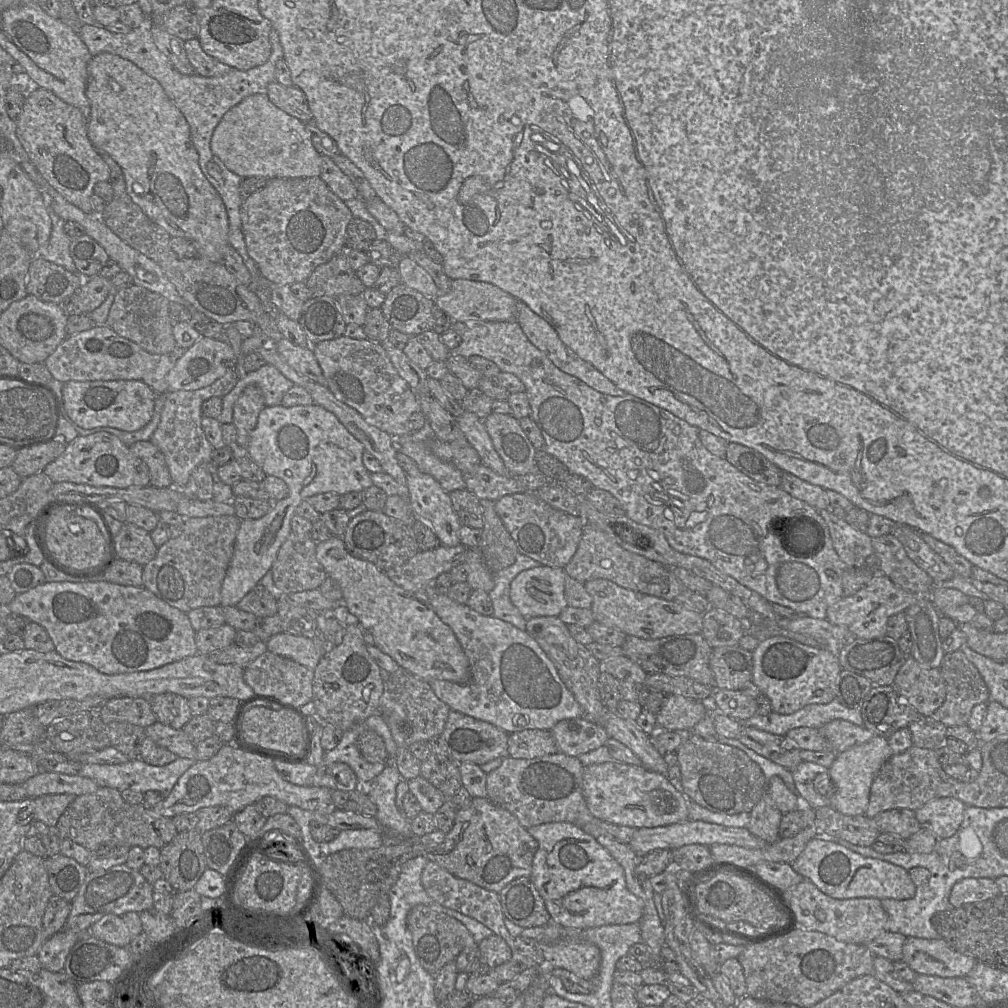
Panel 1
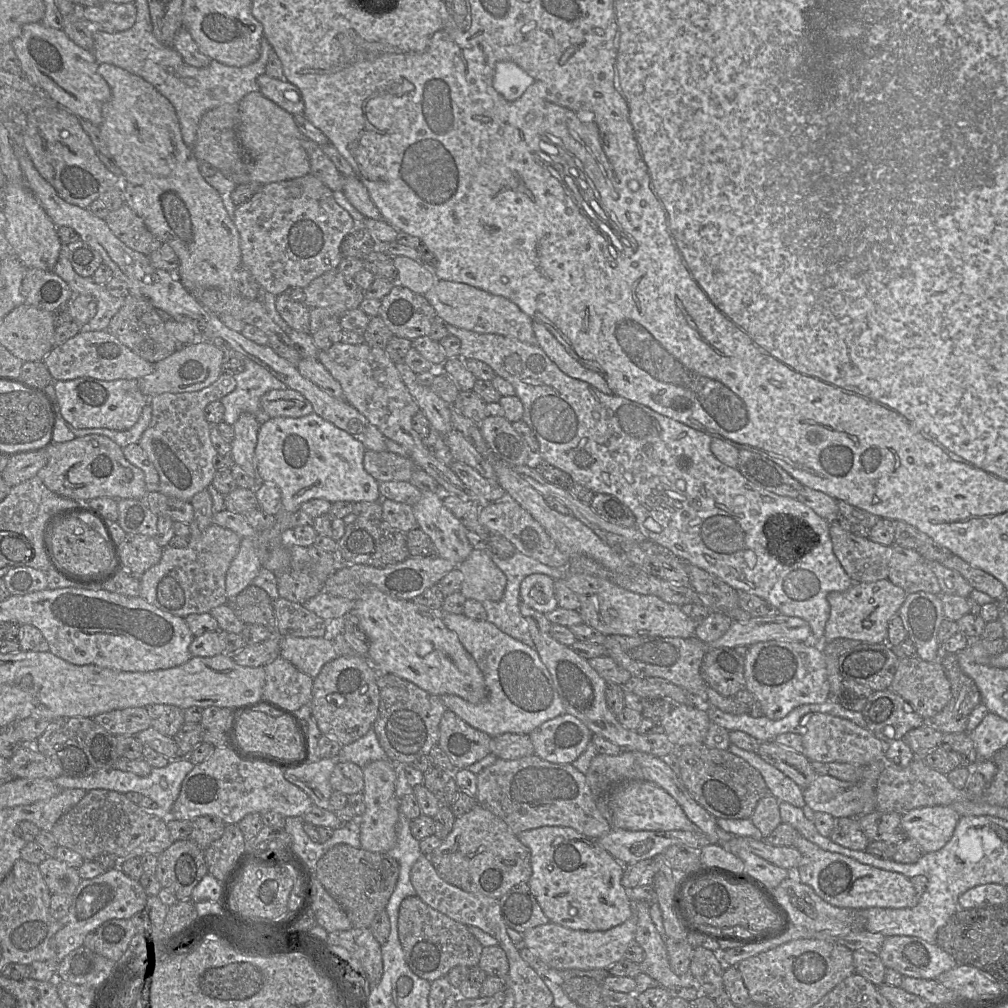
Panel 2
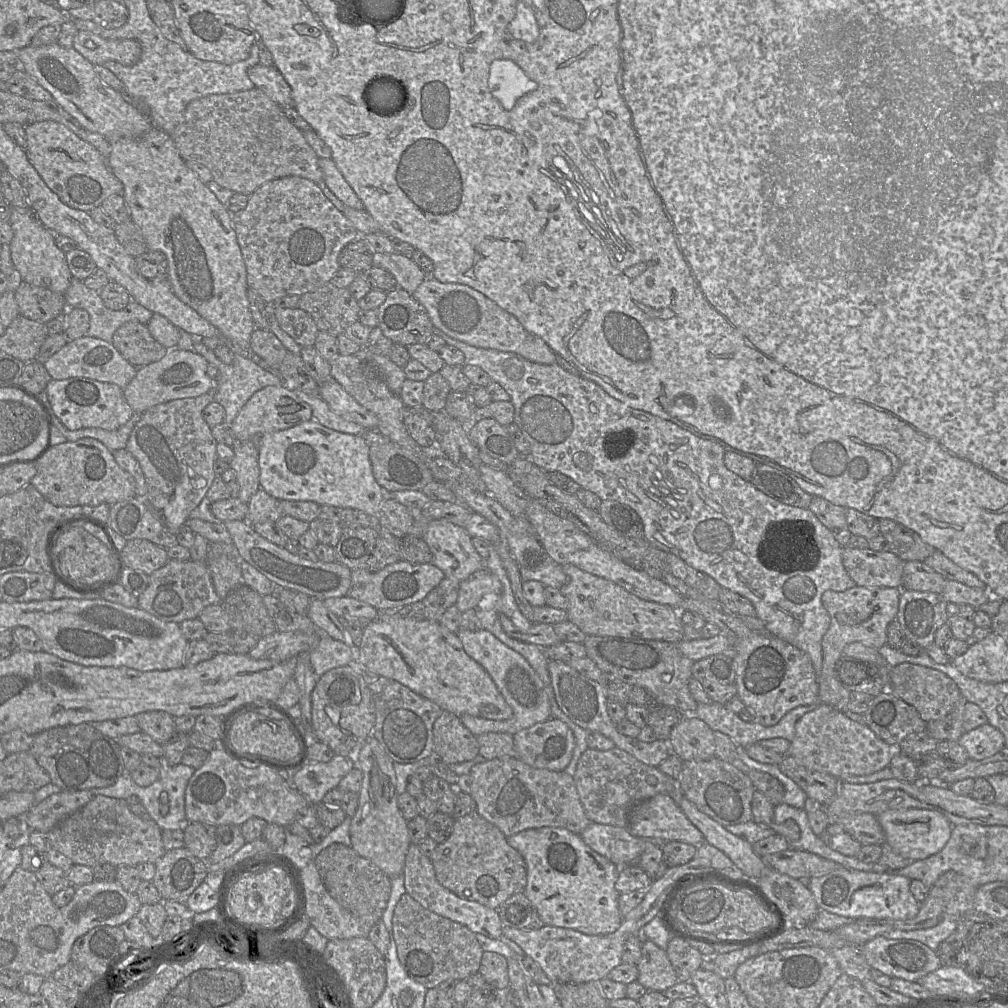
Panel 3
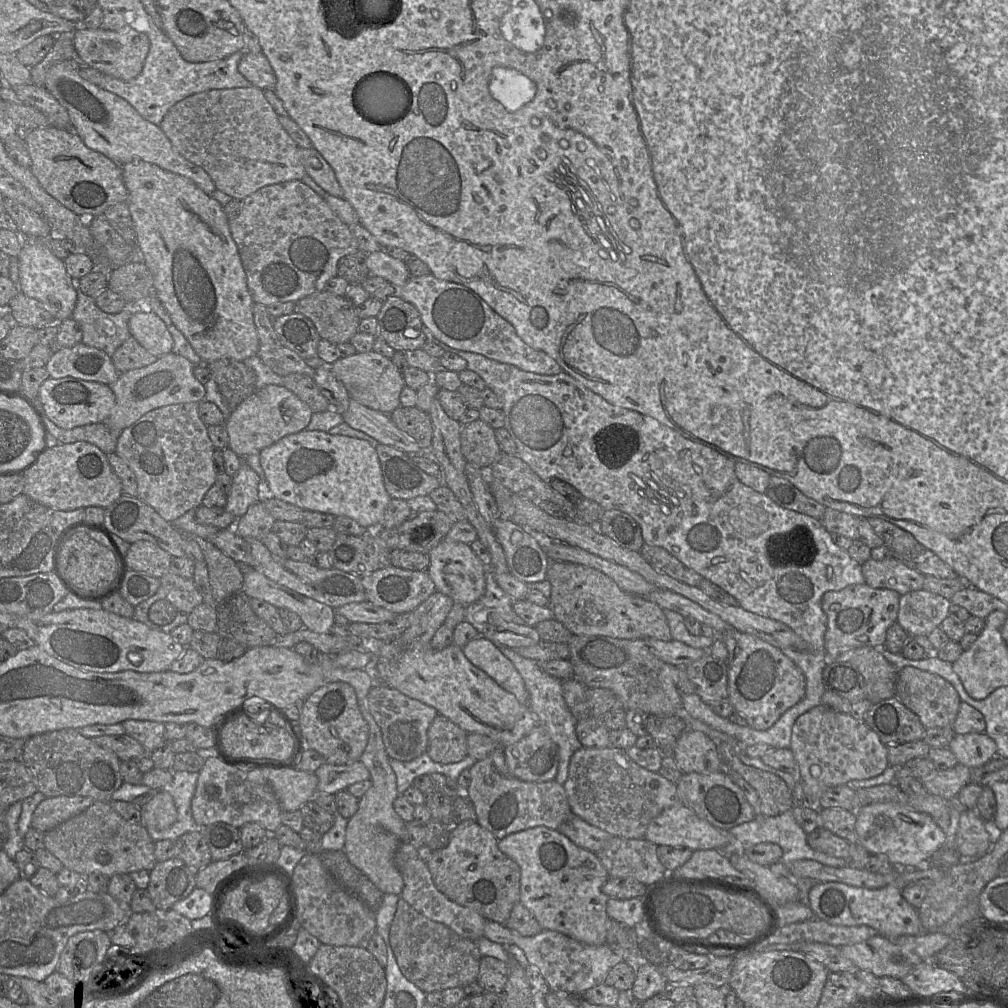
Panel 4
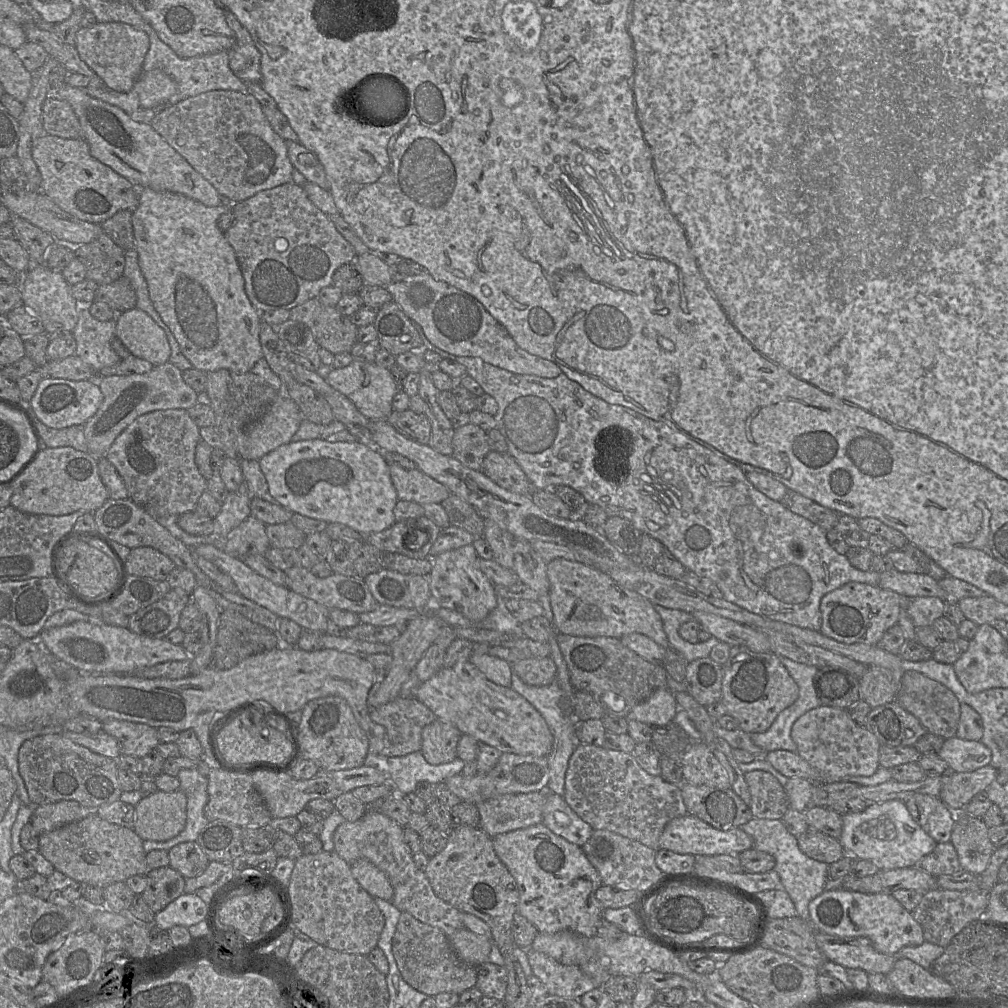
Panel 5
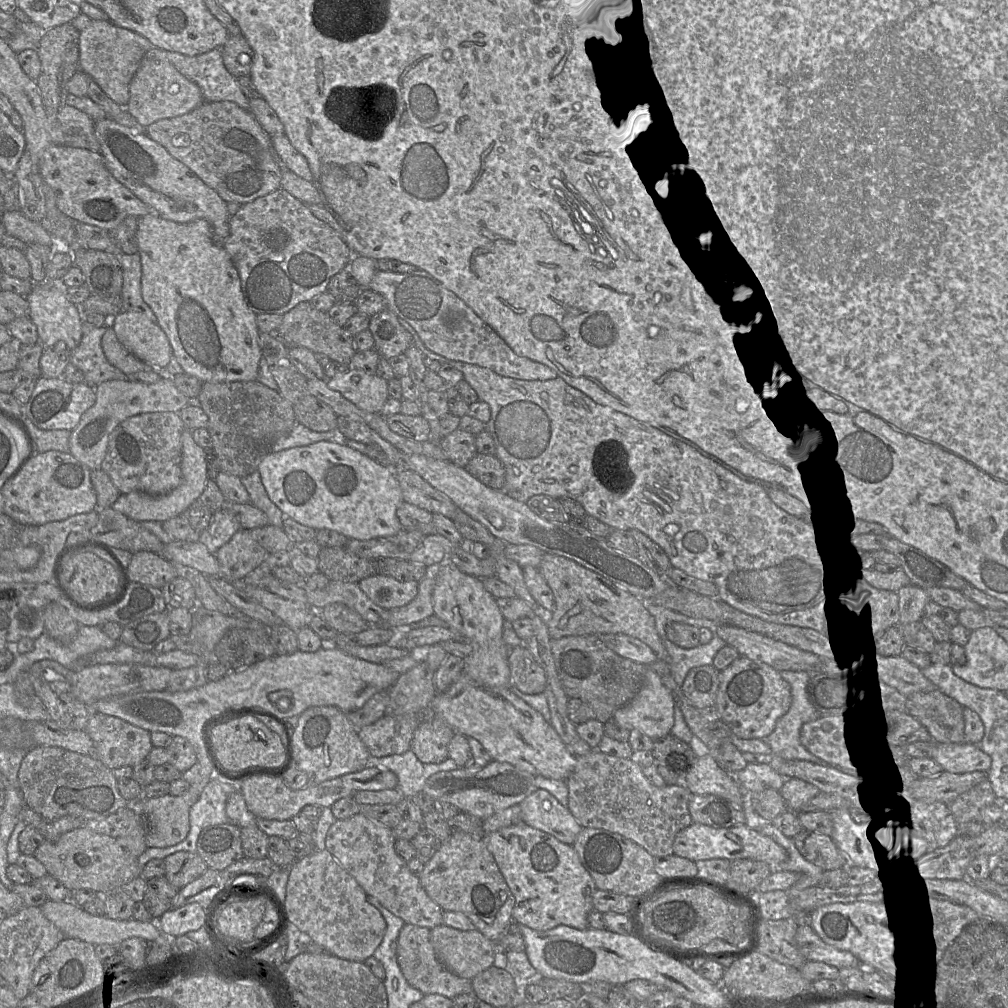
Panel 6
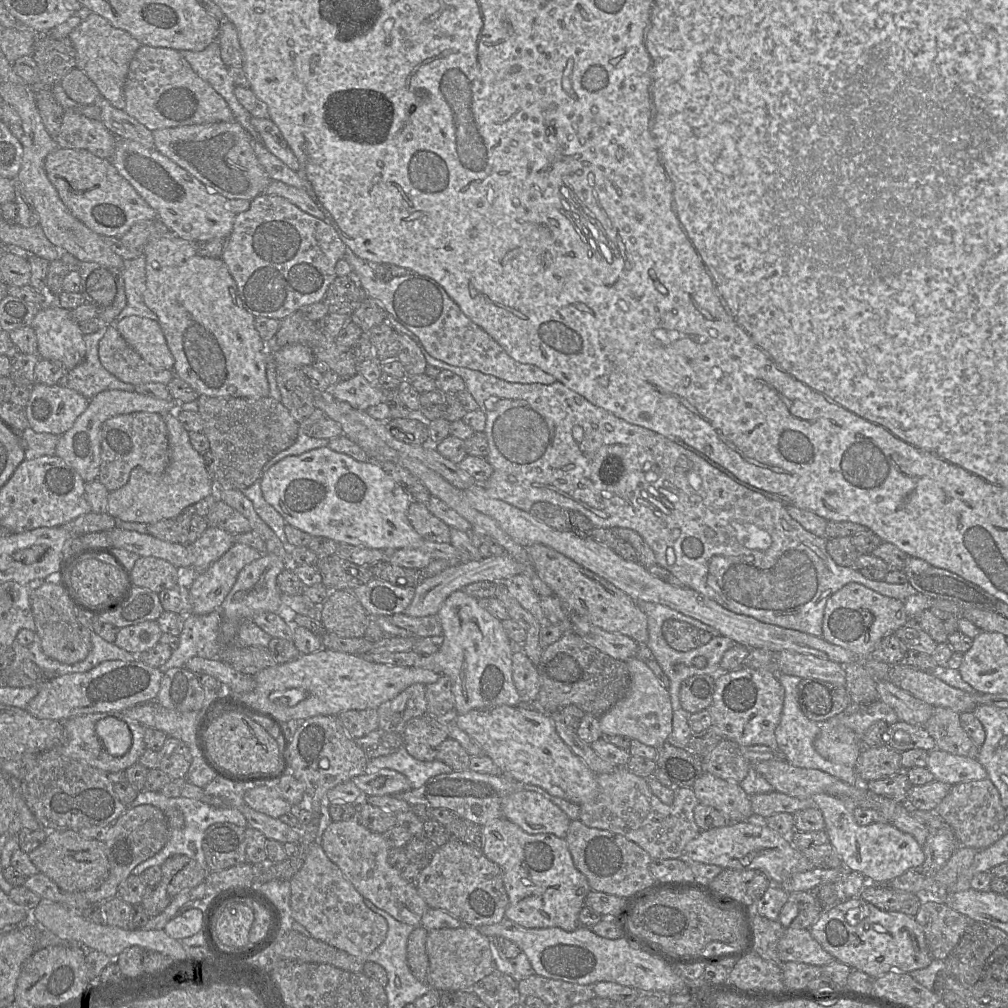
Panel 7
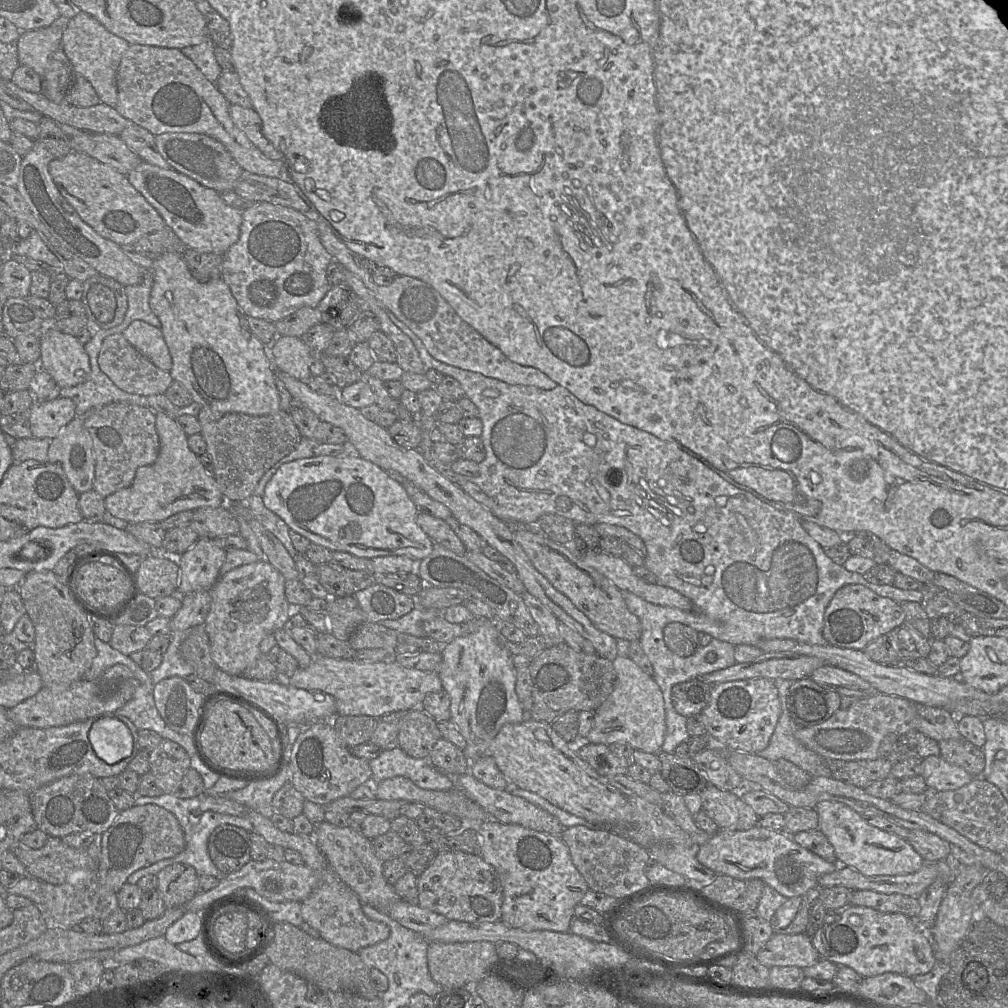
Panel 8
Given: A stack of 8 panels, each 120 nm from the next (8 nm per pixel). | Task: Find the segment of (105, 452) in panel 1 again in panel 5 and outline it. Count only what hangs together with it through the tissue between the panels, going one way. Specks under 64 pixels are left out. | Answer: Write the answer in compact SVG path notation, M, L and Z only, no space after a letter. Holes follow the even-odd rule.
M72 447L45 448L10 482L10 505L37 515L68 515L75 511L95 512L109 494L101 481L98 460Z

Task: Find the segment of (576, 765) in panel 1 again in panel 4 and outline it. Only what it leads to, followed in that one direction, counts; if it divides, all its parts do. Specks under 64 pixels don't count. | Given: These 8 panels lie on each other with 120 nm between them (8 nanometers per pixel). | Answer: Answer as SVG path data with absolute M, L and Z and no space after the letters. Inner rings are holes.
M502 748L477 761L470 768L470 776L469 787L464 793L474 805L478 824L491 832L497 840L537 826L557 830L573 814L563 785L557 783L555 779L547 782L525 782L515 778L508 770Z

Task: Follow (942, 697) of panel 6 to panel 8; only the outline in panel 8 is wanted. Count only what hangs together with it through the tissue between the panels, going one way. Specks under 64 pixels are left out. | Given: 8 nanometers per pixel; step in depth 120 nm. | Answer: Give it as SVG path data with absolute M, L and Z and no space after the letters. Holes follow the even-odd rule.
M950 739L938 742L940 756L947 762L962 767L971 776L981 777L985 768L985 756L981 748L966 739Z

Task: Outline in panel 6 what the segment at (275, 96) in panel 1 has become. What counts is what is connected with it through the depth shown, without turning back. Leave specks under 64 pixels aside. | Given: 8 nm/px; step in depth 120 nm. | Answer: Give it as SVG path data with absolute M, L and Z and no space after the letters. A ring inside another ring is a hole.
M230 35L221 47L226 69L234 76L250 76L254 61L254 51L242 35Z

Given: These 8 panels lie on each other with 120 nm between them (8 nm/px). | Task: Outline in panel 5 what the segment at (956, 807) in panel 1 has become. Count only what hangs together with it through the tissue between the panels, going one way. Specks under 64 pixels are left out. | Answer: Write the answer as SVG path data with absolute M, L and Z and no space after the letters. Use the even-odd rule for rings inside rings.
M900 800L870 803L863 812L845 814L842 820L839 841L846 854L856 860L872 861L880 870L914 867L937 845L912 818L905 803Z

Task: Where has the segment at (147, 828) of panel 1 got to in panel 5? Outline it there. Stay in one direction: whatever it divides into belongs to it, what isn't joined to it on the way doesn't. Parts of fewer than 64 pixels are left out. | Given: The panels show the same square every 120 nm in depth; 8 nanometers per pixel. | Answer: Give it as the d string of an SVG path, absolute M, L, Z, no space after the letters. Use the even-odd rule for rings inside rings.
M95 812L81 820L40 834L37 851L56 871L86 885L104 888L116 882L125 882L129 877L148 873L143 840L134 829L110 823Z

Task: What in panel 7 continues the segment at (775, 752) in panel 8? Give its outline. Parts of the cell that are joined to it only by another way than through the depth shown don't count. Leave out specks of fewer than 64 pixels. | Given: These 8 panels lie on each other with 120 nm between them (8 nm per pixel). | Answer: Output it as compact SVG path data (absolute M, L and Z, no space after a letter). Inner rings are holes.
M777 673L778 680L784 687L785 697L780 722L775 729L775 739L779 749L784 753L785 760L800 768L817 769L831 774L850 785L864 785L856 771L852 767L831 762L823 758L814 748L814 741L820 731L818 722L808 719L802 712L798 703L798 685L802 680L798 676Z

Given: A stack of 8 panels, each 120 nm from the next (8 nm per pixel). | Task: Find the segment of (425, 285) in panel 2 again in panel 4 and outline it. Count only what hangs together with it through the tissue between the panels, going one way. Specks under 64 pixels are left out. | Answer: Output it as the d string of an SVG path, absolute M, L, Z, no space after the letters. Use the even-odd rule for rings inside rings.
M384 251L367 255L369 276L380 276L389 281L394 287L402 287L410 278L407 265Z

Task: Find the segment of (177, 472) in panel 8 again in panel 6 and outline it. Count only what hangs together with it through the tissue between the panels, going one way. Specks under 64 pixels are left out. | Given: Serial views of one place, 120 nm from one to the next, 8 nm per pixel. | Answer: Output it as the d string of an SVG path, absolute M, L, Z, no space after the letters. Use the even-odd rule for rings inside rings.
M186 429L181 436L181 445L182 481L179 486L163 495L150 495L142 491L132 491L126 494L120 493L111 507L137 522L164 522L182 514L189 508L201 496L208 480L206 451L195 443L192 432Z

